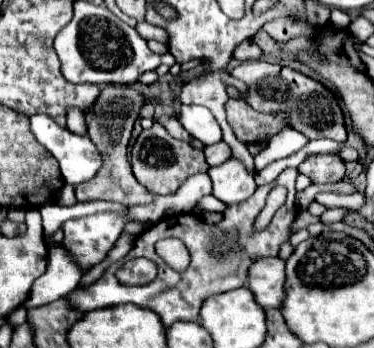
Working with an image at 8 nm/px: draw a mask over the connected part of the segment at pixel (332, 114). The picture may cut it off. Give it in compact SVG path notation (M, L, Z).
M262 60L242 62L230 74L248 86L246 94L240 94L238 90L234 92L234 88L230 88L228 94L232 98L240 98L240 100L248 102L258 112L272 112L272 110L290 112L292 128L306 134L310 140L330 138L340 144L346 142L346 124L344 124L344 112L340 108L340 100L330 88L316 82L314 78L308 78L302 72L292 70L288 66L268 64Z

